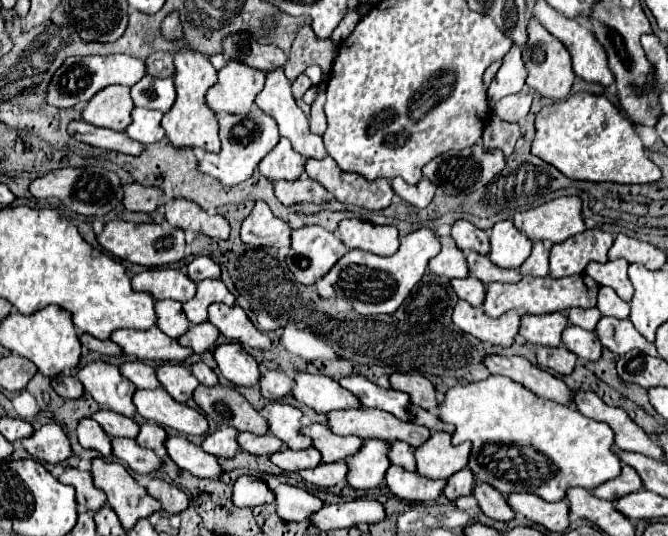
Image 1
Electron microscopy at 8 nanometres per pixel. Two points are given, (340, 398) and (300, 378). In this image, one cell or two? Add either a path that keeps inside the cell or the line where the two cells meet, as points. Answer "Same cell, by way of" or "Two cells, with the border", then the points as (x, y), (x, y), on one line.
Same cell, by way of (320, 387)

